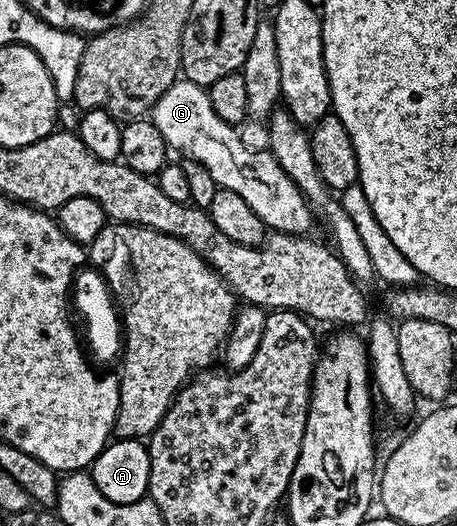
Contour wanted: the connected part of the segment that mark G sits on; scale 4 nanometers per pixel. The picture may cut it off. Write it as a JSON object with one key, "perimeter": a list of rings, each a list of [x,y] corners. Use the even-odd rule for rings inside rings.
{"perimeter":[[[184,80],[174,82],[153,105],[151,121],[161,133],[166,147],[173,149],[174,146],[186,154],[186,159],[203,164],[203,168],[211,172],[211,180],[215,180],[220,189],[243,196],[251,212],[255,212],[255,216],[259,216],[259,220],[270,231],[302,236],[312,231],[309,229],[315,226],[315,215],[291,176],[279,168],[268,149],[252,150],[244,146],[240,136],[233,131],[236,129],[230,123],[219,120],[215,108],[211,108],[206,87]]]}

